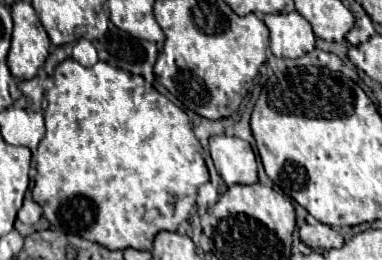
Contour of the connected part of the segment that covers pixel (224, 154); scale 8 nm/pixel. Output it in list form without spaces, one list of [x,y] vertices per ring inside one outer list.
[[[223,134],[209,140],[209,150],[213,164],[227,186],[257,182],[257,160],[249,142]]]

